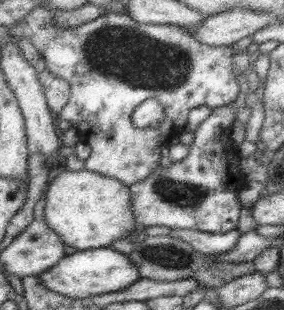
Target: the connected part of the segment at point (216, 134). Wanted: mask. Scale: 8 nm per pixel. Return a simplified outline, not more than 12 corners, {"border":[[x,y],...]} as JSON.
{"border":[[235,105],[212,108],[188,154],[127,186],[134,223],[237,229],[245,150]]}

